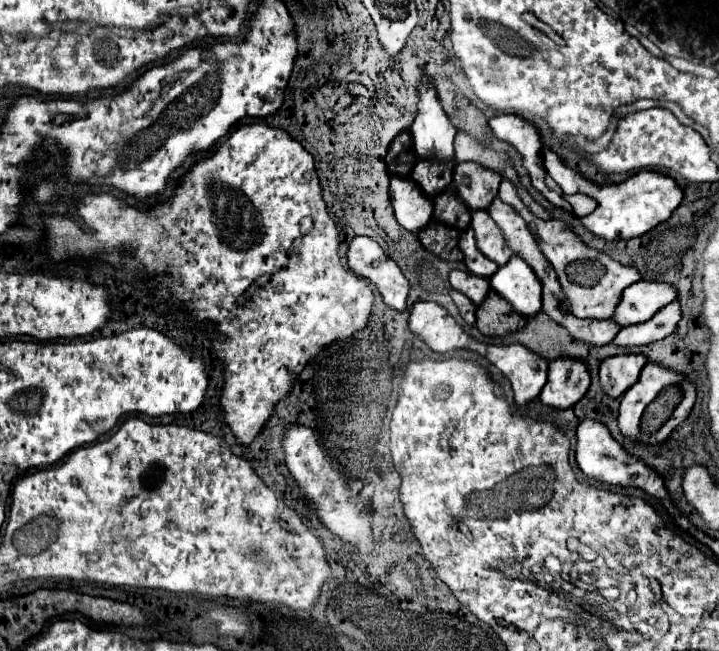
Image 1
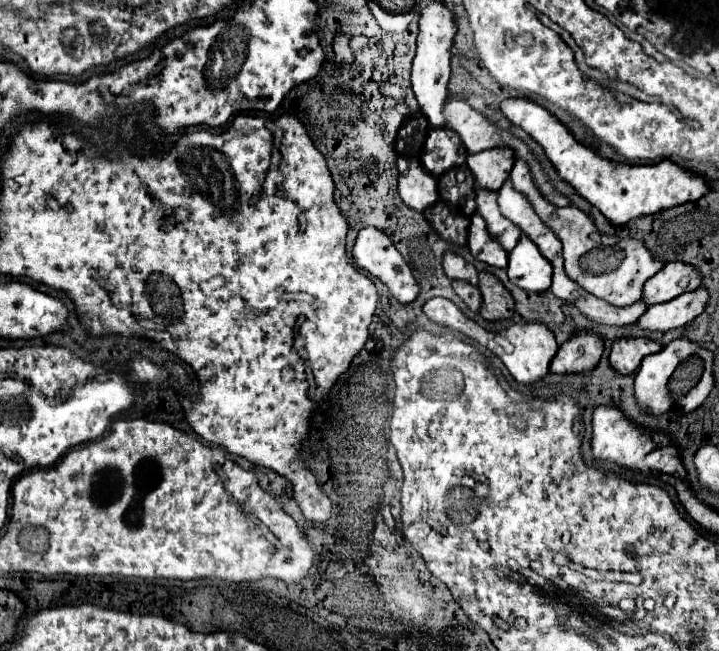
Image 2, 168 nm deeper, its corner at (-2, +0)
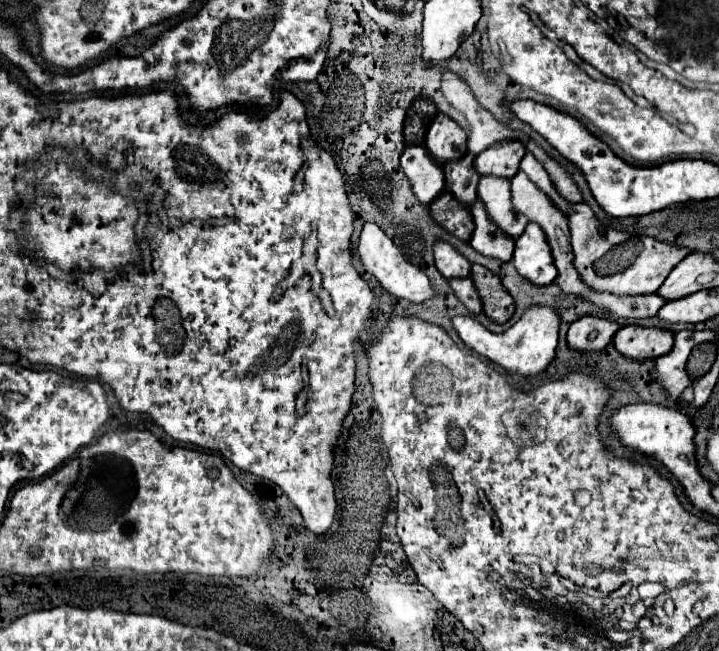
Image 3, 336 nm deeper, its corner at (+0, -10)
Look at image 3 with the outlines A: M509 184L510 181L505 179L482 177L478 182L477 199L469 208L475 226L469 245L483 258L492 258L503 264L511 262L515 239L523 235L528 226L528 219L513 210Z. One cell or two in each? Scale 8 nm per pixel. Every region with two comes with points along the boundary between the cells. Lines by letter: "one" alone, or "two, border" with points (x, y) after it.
A: two, border (477, 197), (487, 216), (507, 236), (514, 240)

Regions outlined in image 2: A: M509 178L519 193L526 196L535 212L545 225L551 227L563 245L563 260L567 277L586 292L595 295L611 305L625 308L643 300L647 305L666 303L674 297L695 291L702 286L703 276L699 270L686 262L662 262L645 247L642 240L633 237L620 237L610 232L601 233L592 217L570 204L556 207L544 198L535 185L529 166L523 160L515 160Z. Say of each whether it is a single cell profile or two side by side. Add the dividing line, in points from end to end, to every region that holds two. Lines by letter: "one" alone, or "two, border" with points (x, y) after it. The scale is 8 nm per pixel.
A: two, border (665, 263), (643, 285), (641, 299)

